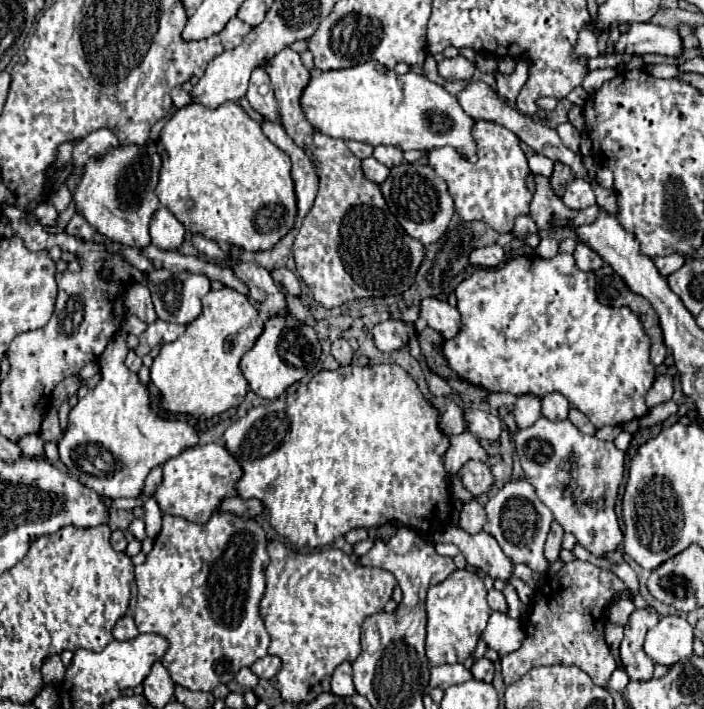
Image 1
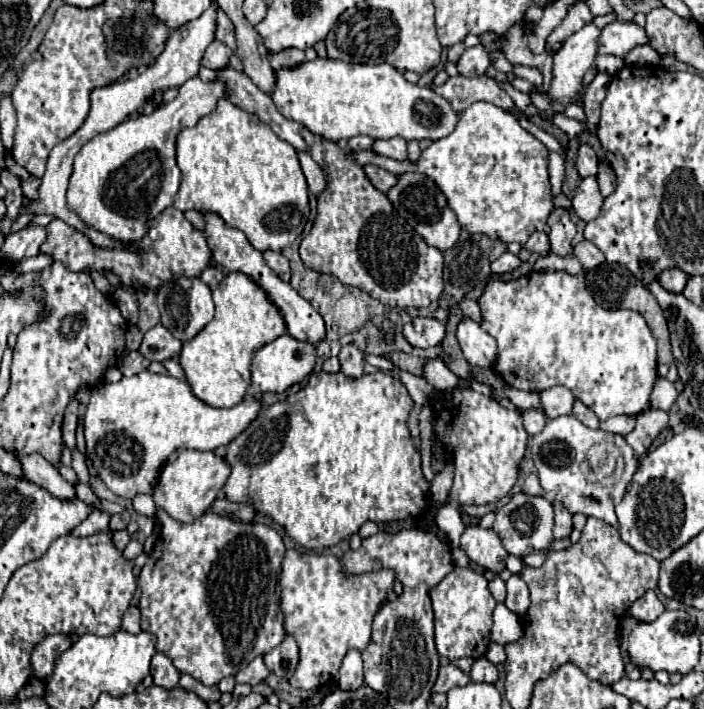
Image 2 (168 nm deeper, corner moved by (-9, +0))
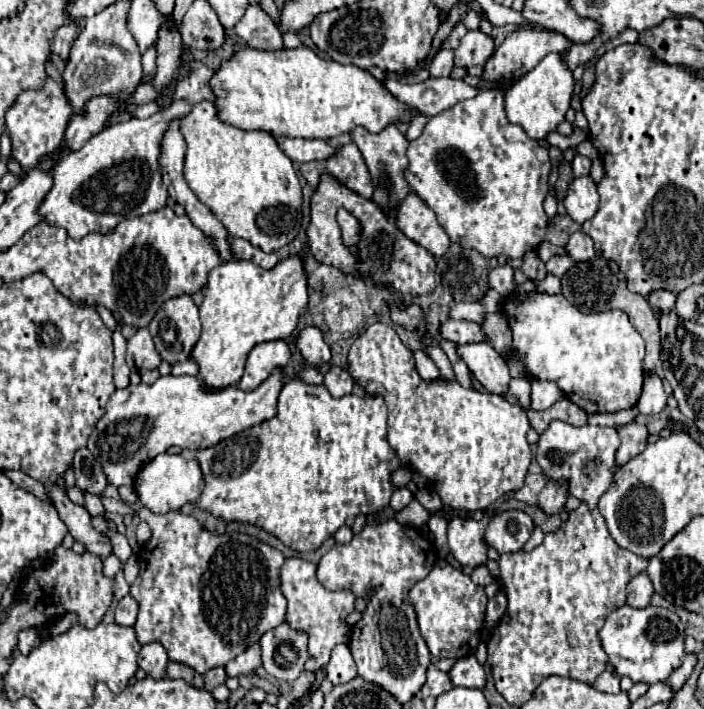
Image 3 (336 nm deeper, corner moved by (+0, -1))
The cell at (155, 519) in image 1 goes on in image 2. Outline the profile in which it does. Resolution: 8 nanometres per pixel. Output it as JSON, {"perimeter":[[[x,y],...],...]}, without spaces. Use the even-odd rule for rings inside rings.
{"perimeter":[[[146,369],[132,377],[122,377],[118,383],[100,383],[98,387],[92,389],[92,397],[88,401],[84,415],[86,455],[92,461],[98,477],[106,483],[106,487],[112,493],[124,499],[134,499],[140,493],[152,495],[160,471],[174,451],[178,449],[214,451],[220,445],[228,445],[252,423],[252,419],[260,413],[260,409],[262,409],[260,403],[252,395],[246,395],[244,401],[238,403],[236,407],[214,409],[204,401],[196,399],[186,381],[174,379],[170,375],[156,375]]]}

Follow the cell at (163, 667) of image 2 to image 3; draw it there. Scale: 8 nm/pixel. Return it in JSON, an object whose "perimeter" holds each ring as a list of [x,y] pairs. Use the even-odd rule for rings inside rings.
{"perimeter":[[[149,642],[139,652],[139,668],[143,668],[151,678],[163,678],[167,662],[167,652],[159,642]]]}

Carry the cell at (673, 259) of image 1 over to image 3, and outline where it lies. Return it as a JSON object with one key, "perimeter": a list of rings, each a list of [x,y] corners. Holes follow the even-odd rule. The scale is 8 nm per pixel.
{"perimeter":[[[657,290],[653,294],[647,296],[649,298],[649,304],[653,310],[665,314],[665,312],[671,312],[671,308],[675,306],[675,294],[673,292],[667,292],[667,290]]]}

